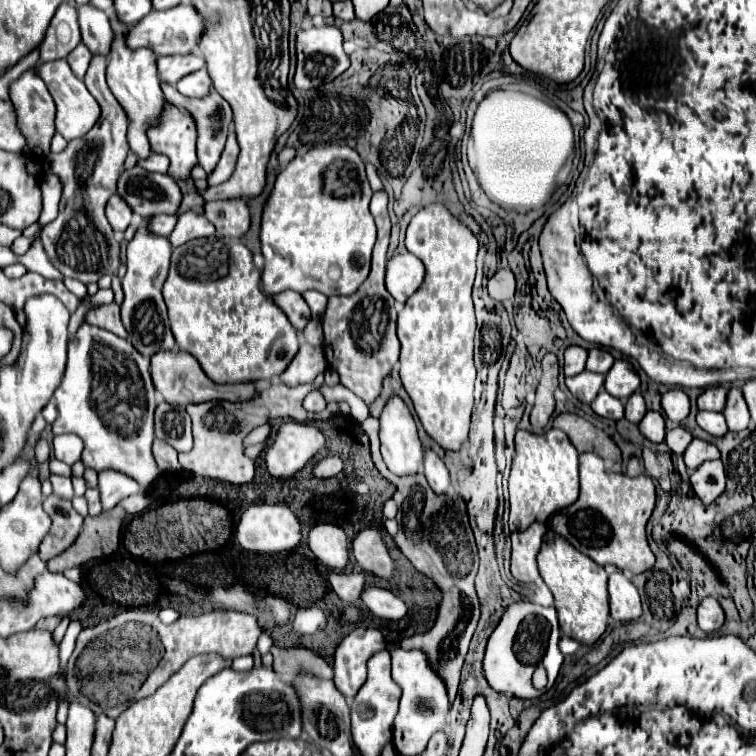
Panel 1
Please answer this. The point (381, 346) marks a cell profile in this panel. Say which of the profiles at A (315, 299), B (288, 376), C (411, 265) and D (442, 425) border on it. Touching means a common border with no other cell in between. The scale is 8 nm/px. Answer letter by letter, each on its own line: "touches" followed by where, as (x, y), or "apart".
A: touches (325, 308)
B: touches (325, 356)
C: touches (386, 286)
D: touches (397, 335)

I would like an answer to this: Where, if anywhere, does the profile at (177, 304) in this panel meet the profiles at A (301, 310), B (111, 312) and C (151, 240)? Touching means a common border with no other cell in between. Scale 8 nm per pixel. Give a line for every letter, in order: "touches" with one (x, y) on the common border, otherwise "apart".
A: touches (286, 315)
B: apart
C: touches (164, 300)

